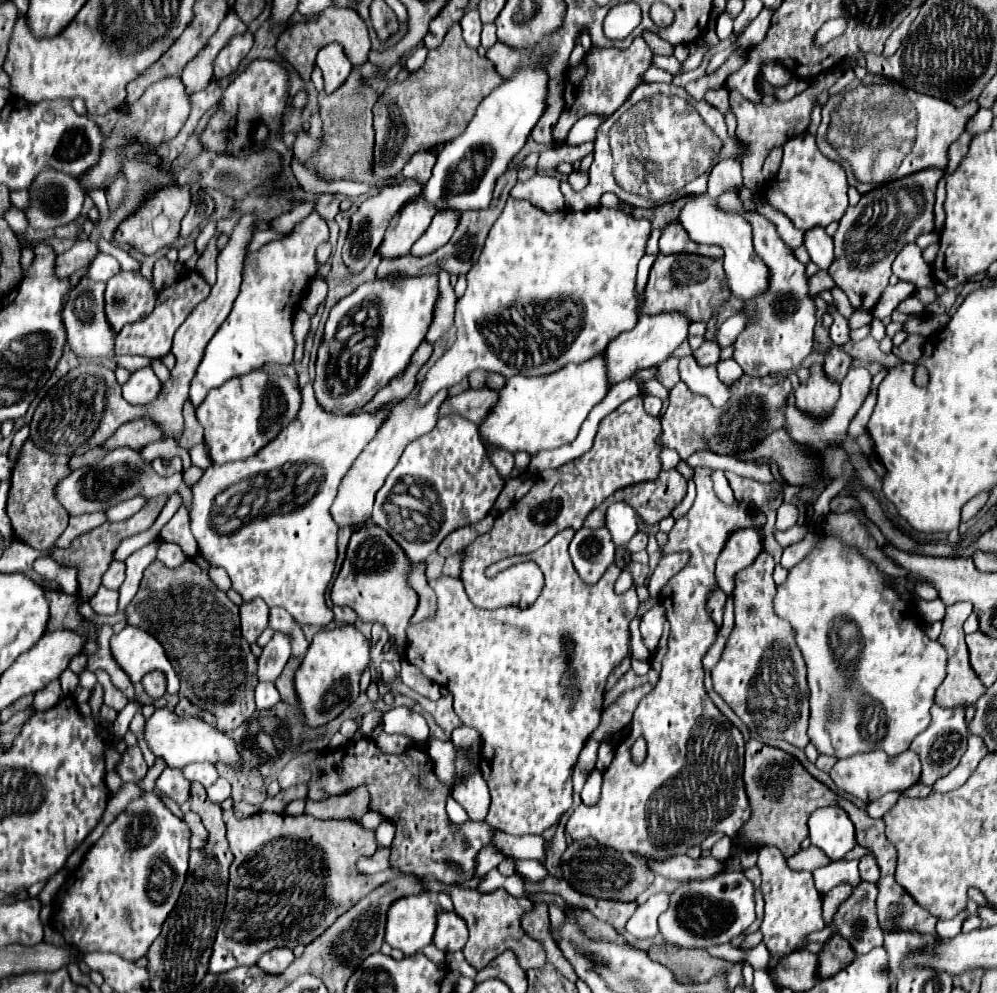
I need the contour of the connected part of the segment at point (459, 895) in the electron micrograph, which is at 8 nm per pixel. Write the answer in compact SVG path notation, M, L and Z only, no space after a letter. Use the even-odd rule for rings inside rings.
M429 881L427 885L429 885L427 889L433 893L439 893L439 891L451 893L455 913L461 915L469 927L469 941L467 941L463 953L465 953L467 963L473 965L477 971L487 967L489 961L493 961L505 949L513 949L517 953L523 969L543 969L547 965L547 953L545 953L541 941L527 937L527 933L521 927L521 917L531 913L535 907L535 903L531 899L523 899L523 897L517 899L517 897L509 895L505 889L497 889L493 893L479 893L477 889L451 887L451 885L441 885L437 881Z

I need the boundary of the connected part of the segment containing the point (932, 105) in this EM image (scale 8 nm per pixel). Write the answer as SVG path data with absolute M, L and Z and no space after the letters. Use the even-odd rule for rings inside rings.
M907 91L907 97L911 99L911 103L913 103L913 107L917 109L917 115L919 115L915 143L921 143L921 169L929 169L929 167L943 169L947 165L947 149L949 149L949 145L955 139L959 139L959 135L965 129L965 123L979 109L979 103L969 101L963 107L955 107L951 103L945 103L943 99L921 95L921 93L915 93L915 91Z

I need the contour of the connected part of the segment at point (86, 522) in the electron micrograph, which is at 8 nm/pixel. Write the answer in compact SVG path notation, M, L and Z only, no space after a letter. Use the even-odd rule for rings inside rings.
M87 513L87 515L79 515L79 517L71 517L69 519L69 527L65 529L65 533L61 535L61 539L57 541L59 547L67 547L65 539L75 539L83 533L89 533L91 529L99 527L105 523L105 513Z

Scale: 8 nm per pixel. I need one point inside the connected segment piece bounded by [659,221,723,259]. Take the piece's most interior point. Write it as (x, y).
(674, 239)

